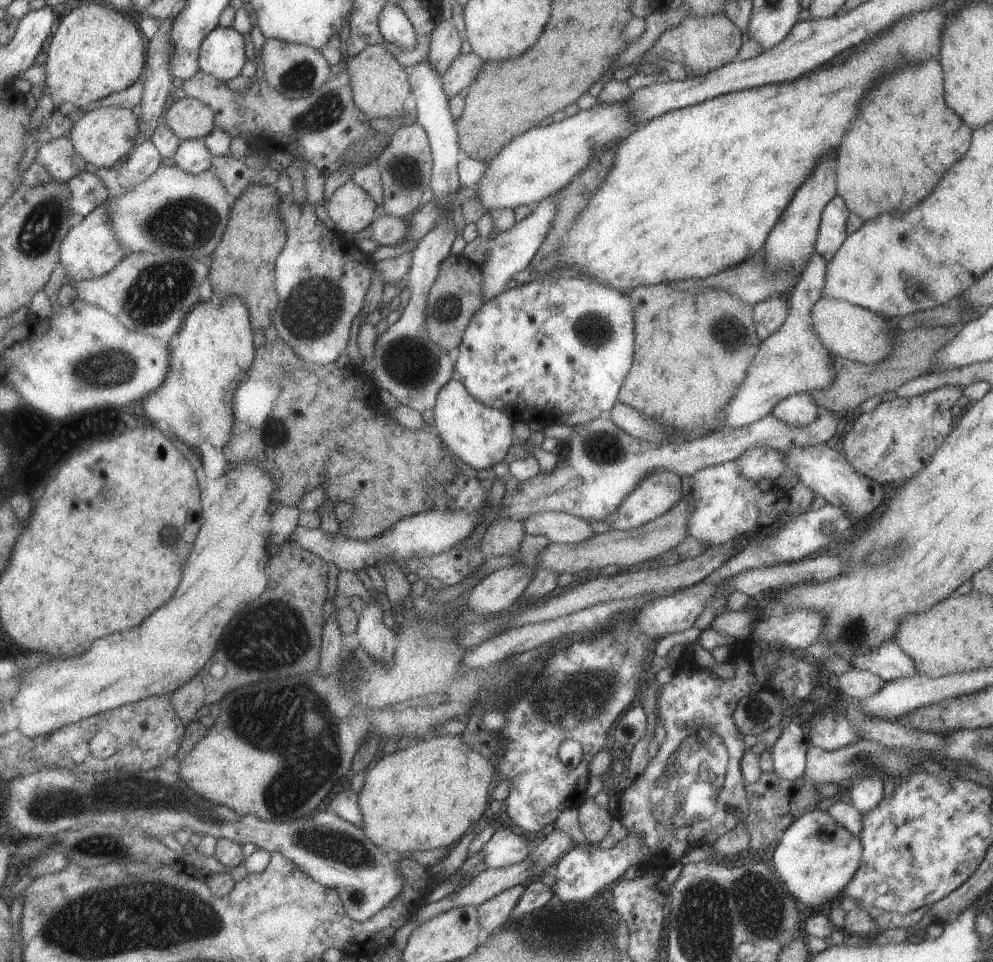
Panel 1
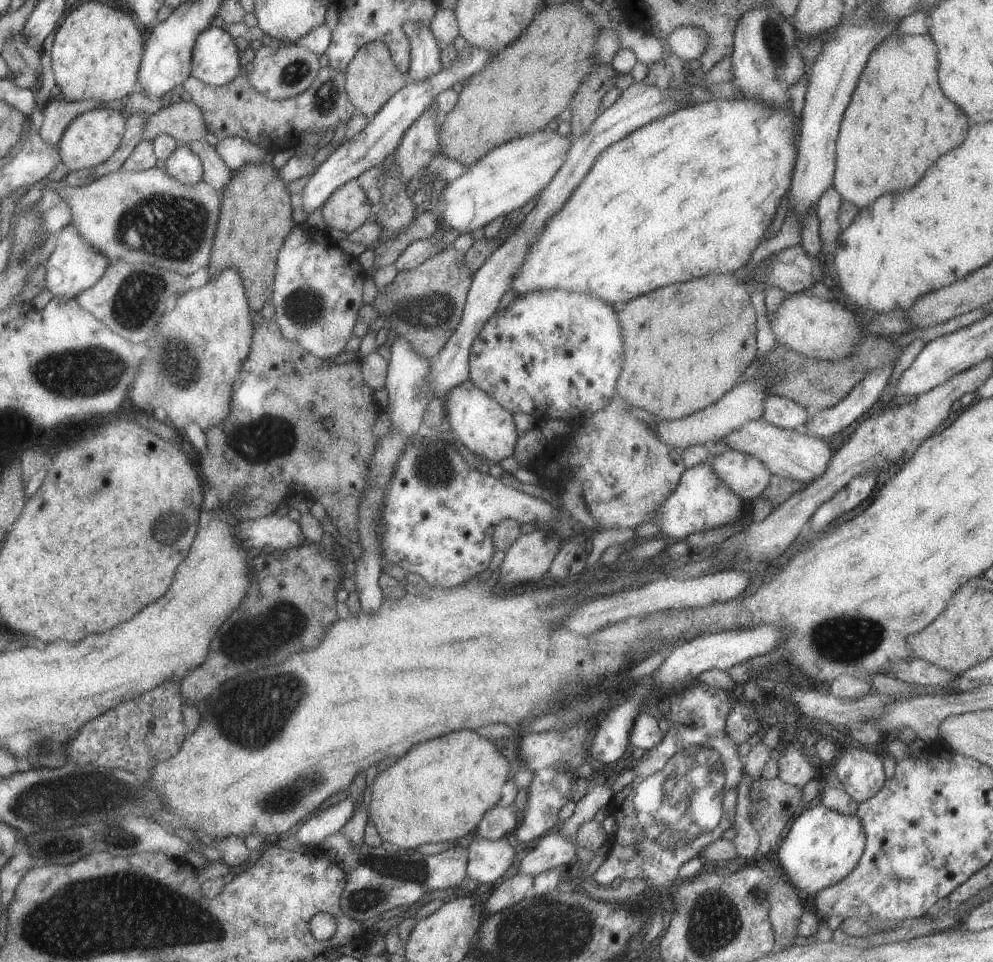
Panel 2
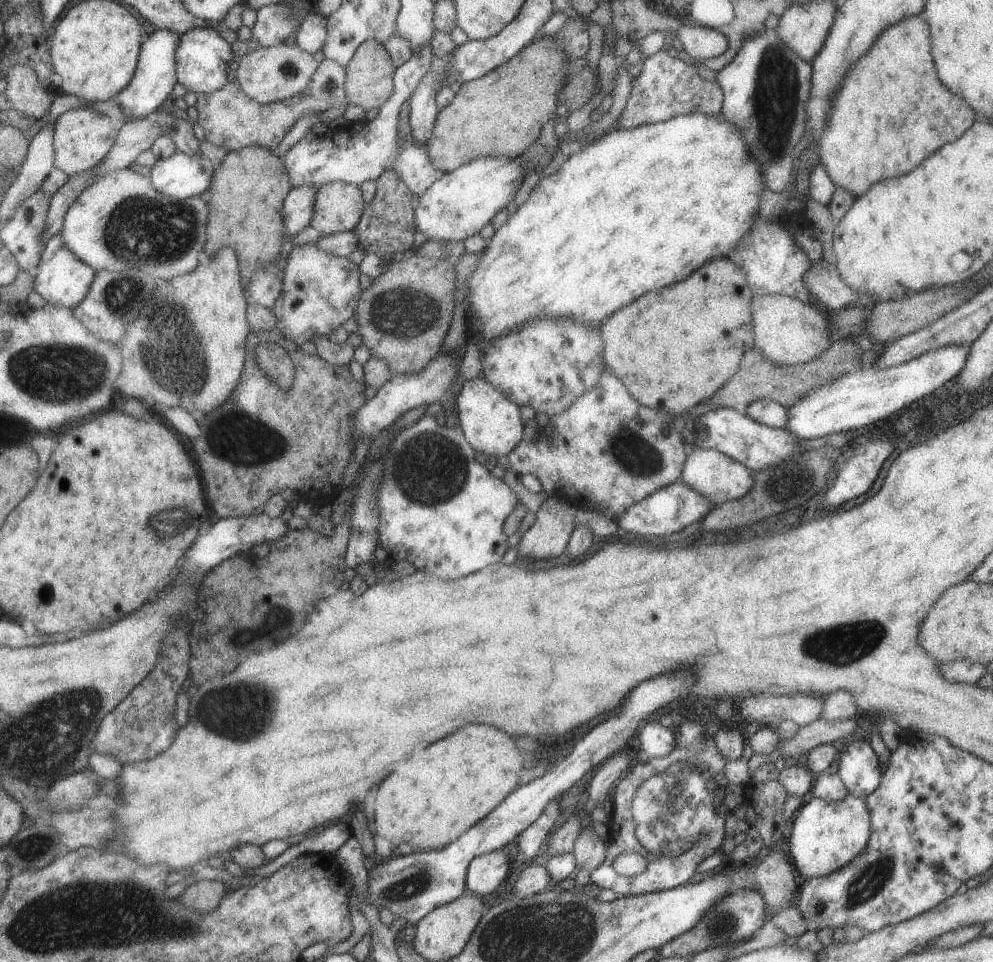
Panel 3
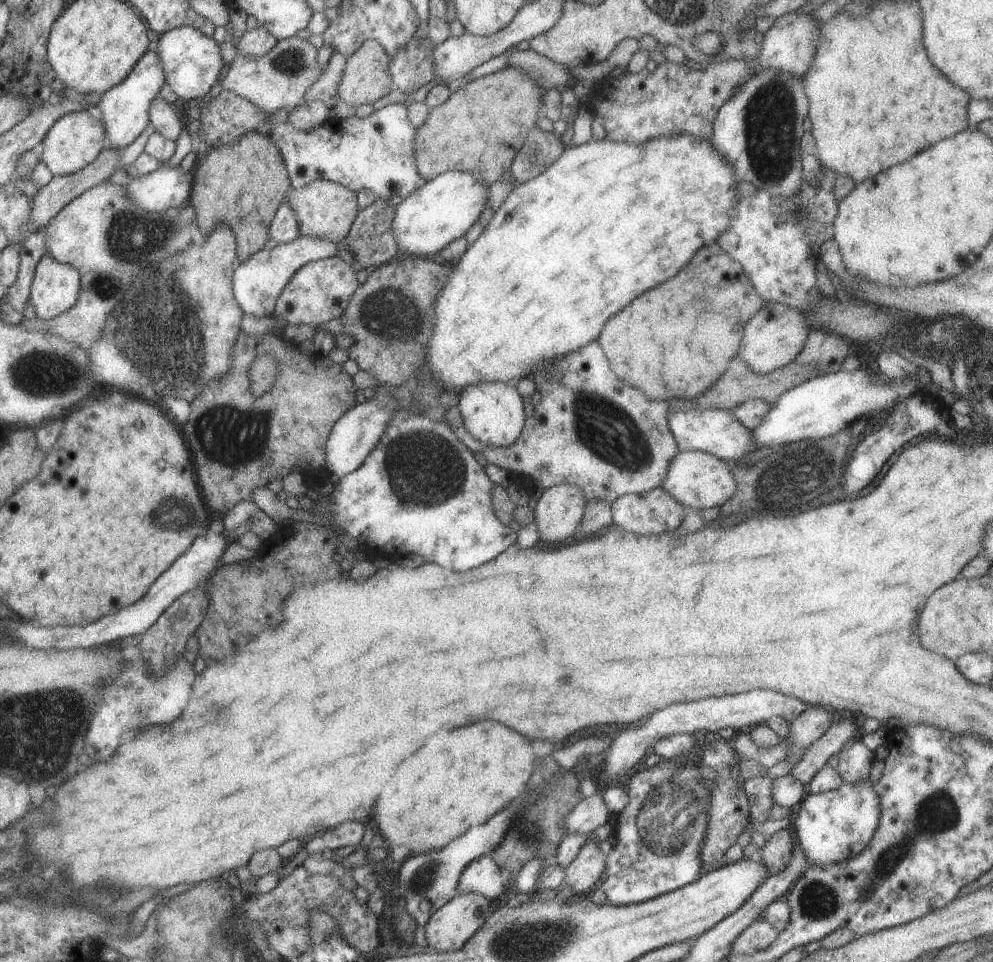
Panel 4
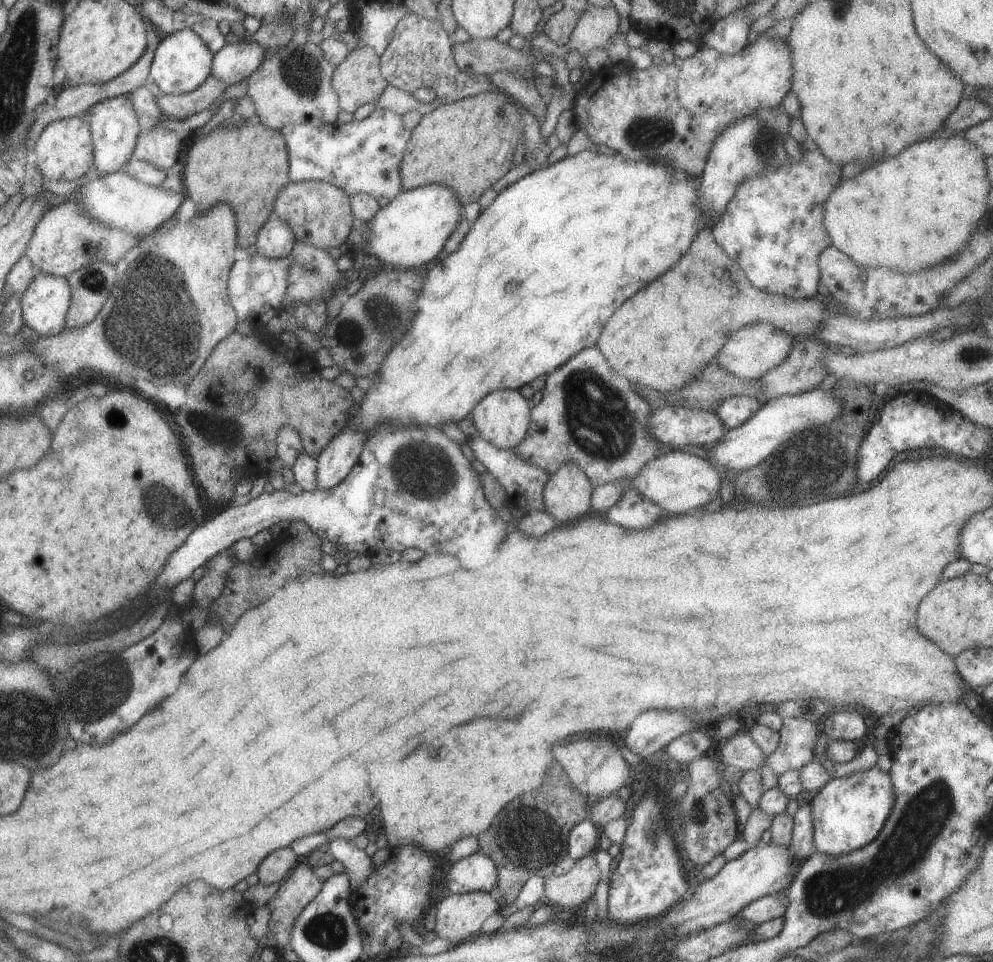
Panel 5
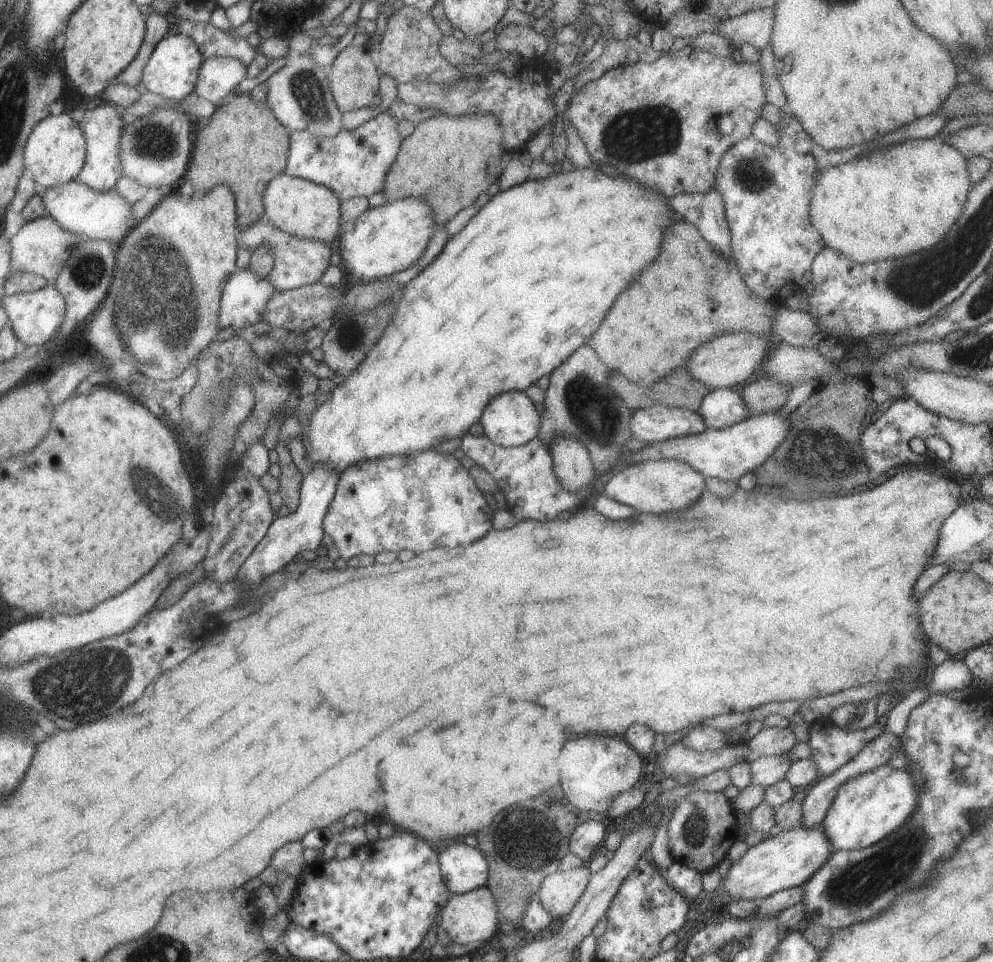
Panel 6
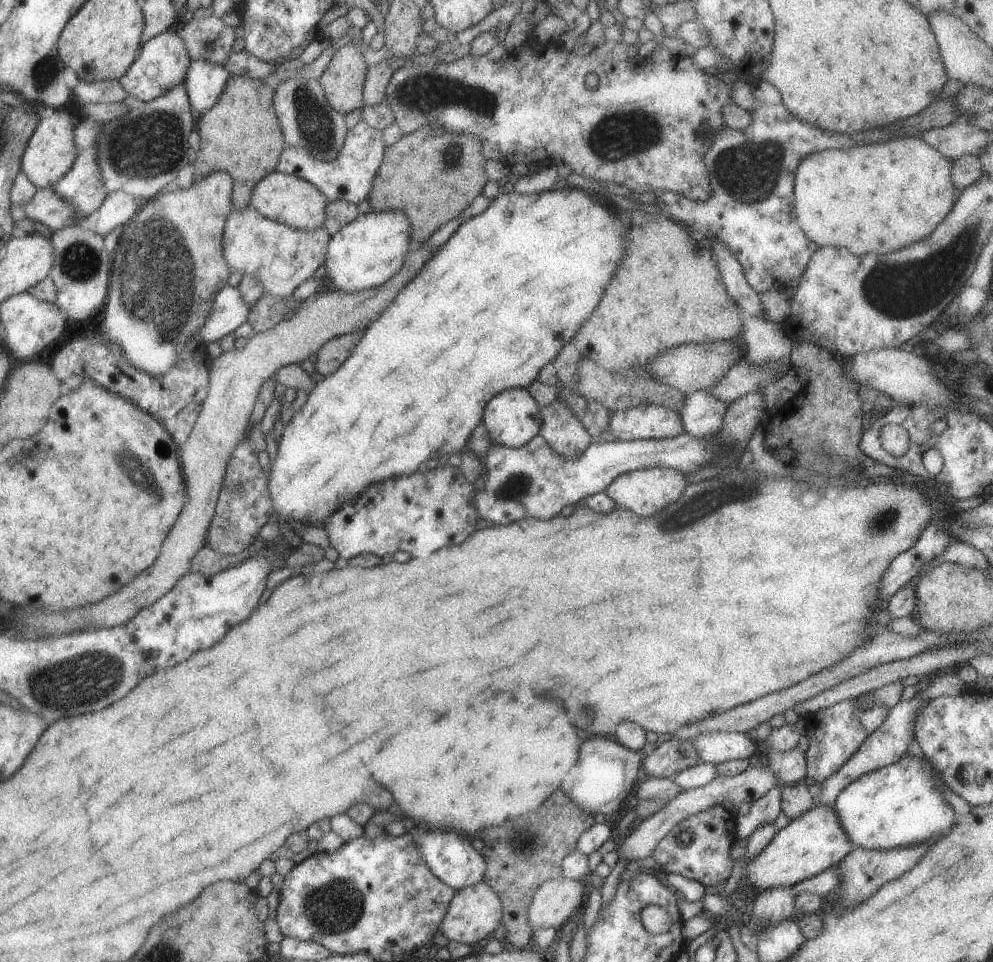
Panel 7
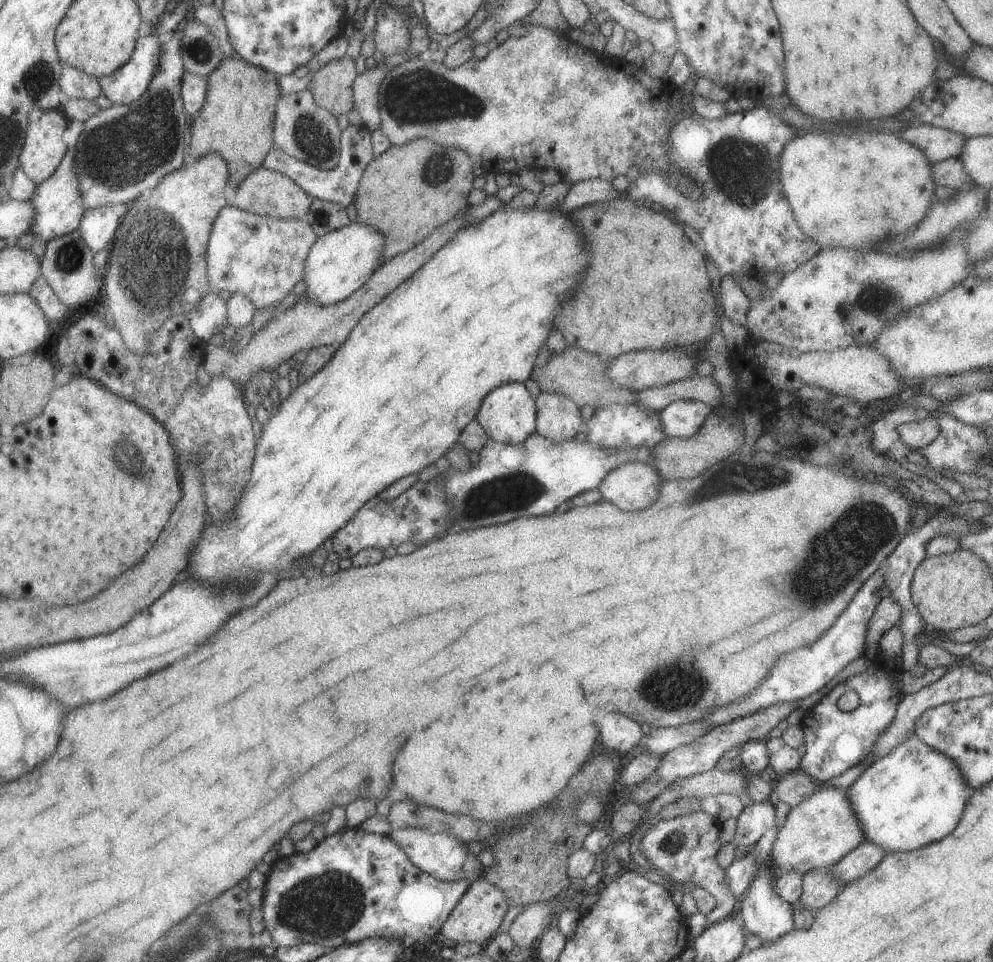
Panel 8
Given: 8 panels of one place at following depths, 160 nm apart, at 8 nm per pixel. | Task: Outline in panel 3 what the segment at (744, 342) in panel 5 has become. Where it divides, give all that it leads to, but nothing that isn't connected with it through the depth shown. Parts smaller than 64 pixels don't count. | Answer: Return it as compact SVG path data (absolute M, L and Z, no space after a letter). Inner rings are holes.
M755 295L751 308L753 348L759 349L762 357L776 365L805 364L816 359L832 343L828 314L817 303L808 303L787 295Z

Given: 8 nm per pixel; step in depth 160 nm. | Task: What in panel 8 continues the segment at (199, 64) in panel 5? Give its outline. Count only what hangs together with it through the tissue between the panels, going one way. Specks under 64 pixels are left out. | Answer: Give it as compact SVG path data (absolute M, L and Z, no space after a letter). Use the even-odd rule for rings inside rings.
M150 34L138 37L129 60L115 72L97 78L101 94L113 105L130 104L139 98L147 90L151 76L157 70L159 54L161 44L158 36Z

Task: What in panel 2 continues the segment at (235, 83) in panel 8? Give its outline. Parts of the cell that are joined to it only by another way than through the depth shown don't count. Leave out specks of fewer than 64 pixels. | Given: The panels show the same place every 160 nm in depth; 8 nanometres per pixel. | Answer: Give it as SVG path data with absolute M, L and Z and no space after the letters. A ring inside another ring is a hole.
M246 164L232 171L229 184L220 192L220 213L208 272L217 278L226 268L233 267L244 286L249 308L255 312L259 312L267 300L272 300L276 254L295 224L291 219L294 199L285 191L285 186L271 164Z

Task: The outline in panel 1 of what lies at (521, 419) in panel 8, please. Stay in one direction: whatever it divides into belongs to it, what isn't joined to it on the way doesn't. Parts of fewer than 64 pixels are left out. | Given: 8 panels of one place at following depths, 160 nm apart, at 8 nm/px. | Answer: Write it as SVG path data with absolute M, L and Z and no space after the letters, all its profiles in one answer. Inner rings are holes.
M456 377L449 379L439 389L432 411L433 428L443 446L455 458L459 458L463 464L468 464L476 471L503 461L509 445L514 440L512 420L504 412L486 407L475 400Z

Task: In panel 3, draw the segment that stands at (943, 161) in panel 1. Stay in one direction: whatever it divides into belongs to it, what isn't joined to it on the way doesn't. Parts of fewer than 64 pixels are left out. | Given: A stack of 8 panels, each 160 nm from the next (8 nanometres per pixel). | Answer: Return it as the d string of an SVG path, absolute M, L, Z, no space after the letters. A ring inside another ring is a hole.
M915 16L898 20L880 32L871 48L850 67L841 90L832 98L826 127L817 144L819 162L825 167L831 182L846 190L854 199L865 194L877 180L911 172L921 158L931 156L943 144L957 140L975 122L972 108L962 98L943 88L937 80L929 48L929 27L921 18Z

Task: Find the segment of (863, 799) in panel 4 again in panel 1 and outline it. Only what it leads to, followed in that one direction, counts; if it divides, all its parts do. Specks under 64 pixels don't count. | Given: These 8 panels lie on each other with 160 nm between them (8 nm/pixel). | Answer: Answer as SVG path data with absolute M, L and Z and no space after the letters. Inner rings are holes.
M822 805L813 811L806 811L788 826L771 854L771 862L788 894L796 902L815 908L826 902L837 903L841 899L841 890L854 878L861 856L860 839L831 818Z

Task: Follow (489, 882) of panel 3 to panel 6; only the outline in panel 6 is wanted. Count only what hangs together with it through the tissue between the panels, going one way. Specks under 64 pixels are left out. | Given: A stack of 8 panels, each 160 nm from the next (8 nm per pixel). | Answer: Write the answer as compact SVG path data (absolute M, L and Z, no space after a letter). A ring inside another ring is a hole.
M453 843L436 855L443 882L451 895L487 886L488 864L478 847Z

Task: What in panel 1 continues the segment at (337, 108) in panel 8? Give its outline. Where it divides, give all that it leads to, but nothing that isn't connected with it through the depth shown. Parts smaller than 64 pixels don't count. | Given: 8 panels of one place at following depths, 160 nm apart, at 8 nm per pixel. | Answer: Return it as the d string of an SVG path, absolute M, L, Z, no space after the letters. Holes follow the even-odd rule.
M365 46L356 56L347 58L345 64L353 103L367 119L387 119L403 112L403 102L411 91L407 70L399 66L397 60L383 46Z

